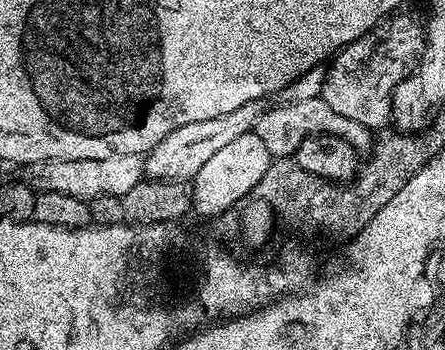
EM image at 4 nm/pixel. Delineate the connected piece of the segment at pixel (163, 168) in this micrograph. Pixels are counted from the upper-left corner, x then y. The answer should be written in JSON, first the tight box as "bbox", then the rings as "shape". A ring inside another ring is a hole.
{"bbox":[144,98,267,183],"shape":[[[264,98],[251,100],[243,104],[243,108],[235,108],[235,112],[227,112],[223,116],[214,116],[211,120],[191,120],[191,124],[183,124],[175,128],[175,132],[167,132],[155,148],[144,155],[145,172],[150,179],[165,179],[168,182],[188,183],[215,152],[220,152],[226,144],[231,144],[235,136],[243,136],[254,129],[259,116],[267,109]]]}

